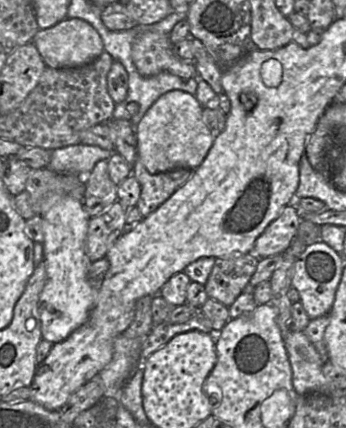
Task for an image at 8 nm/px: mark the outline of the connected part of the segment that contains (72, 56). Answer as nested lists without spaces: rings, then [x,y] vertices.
[[[66,17],[56,25],[40,29],[32,39],[47,67],[79,67],[92,63],[104,51],[104,44],[97,30],[83,19]]]

